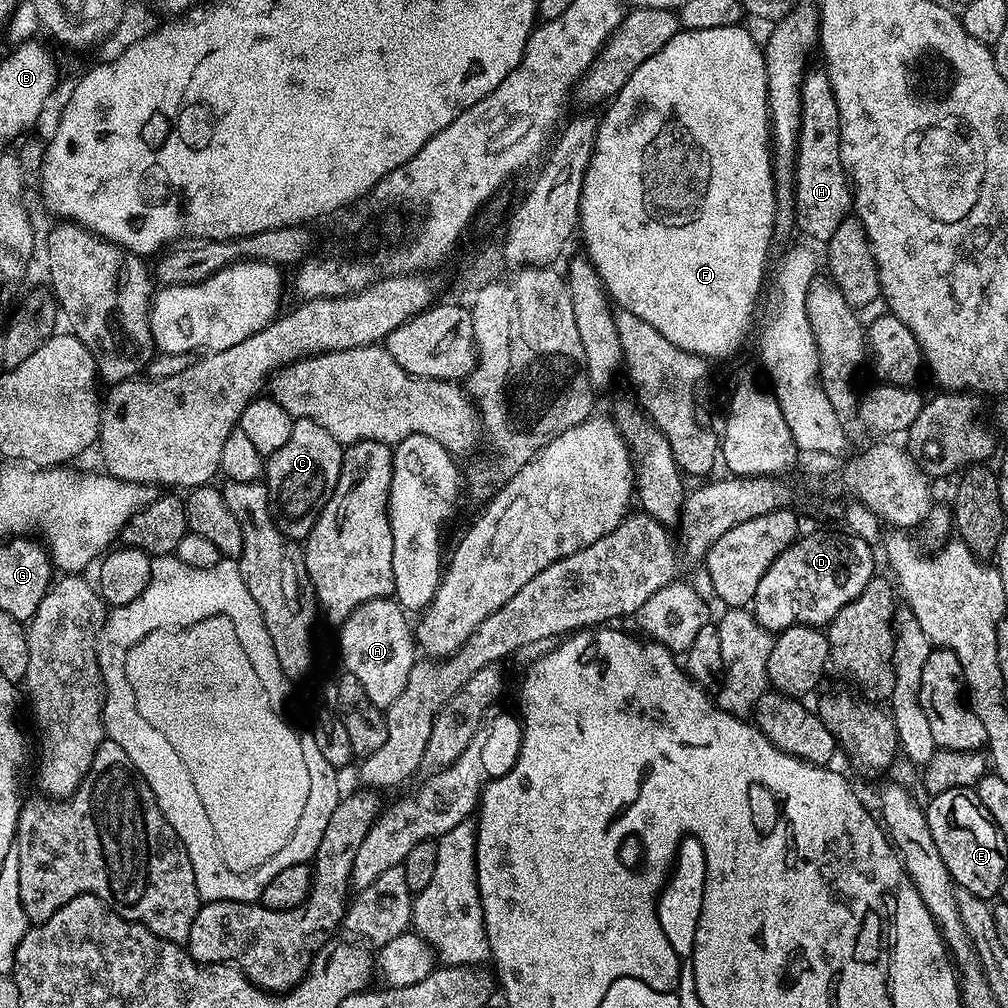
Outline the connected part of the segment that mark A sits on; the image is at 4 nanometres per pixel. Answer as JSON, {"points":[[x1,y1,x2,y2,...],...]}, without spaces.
{"points":[[385,598,382,600,371,600,362,606,354,609,349,616,339,625,340,628,340,656,344,659,343,667,358,682,362,682,362,690,374,702,377,708,387,709,389,704,402,694,406,686,406,678,410,678,410,670,418,663,418,645,414,639,414,628,410,623,408,625,409,613,396,603,395,599]]}

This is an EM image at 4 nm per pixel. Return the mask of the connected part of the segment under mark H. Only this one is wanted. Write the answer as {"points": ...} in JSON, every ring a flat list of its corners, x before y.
{"points":[[824,70,820,72,809,71,804,77,804,84,800,88,800,137,798,138,798,146,796,147,796,228,804,231,812,240,820,240,826,242,834,234,834,230,838,230,838,222,842,222,852,208,852,190,848,183,848,173,844,171,840,165,840,119,838,118,838,110,836,109,836,99,832,93,832,87,828,81,828,73]]}

